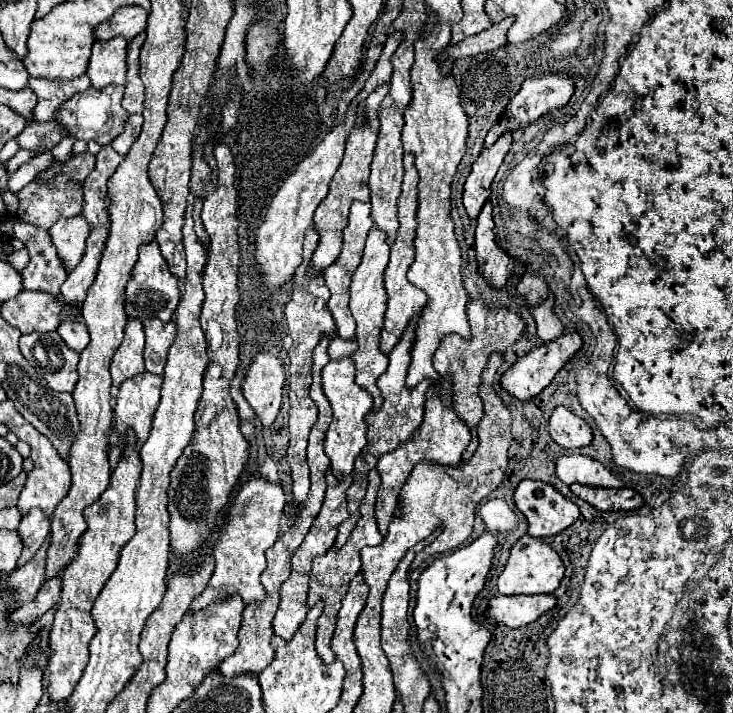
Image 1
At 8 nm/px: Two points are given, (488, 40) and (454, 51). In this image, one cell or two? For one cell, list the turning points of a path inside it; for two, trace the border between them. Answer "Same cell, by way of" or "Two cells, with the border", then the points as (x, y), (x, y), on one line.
Same cell, by way of (464, 52)

